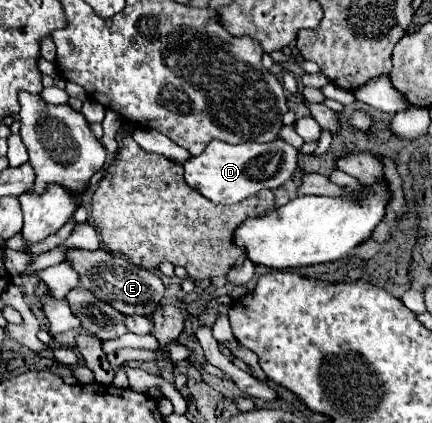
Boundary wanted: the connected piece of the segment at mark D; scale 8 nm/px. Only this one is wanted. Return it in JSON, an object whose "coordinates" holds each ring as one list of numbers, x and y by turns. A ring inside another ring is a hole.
{"coordinates":[[277,138,267,144,245,142,245,144,225,144,221,140,213,140,203,154,191,156,185,168,185,182,201,192,213,204,237,204,247,196,257,194,263,188,277,188,285,184,299,164,299,150]]}

